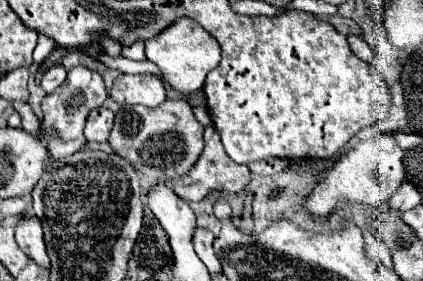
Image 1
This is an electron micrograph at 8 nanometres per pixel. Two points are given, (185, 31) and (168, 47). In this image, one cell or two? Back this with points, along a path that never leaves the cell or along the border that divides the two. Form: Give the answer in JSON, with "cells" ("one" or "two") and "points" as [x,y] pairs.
{"cells":"one","points":[[174,36]]}

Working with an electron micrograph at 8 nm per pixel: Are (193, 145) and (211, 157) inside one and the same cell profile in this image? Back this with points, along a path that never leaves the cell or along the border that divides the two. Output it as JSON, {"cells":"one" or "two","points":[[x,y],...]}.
{"cells":"two","points":[[172,182],[176,178],[186,175],[201,156],[204,149],[204,128]]}

